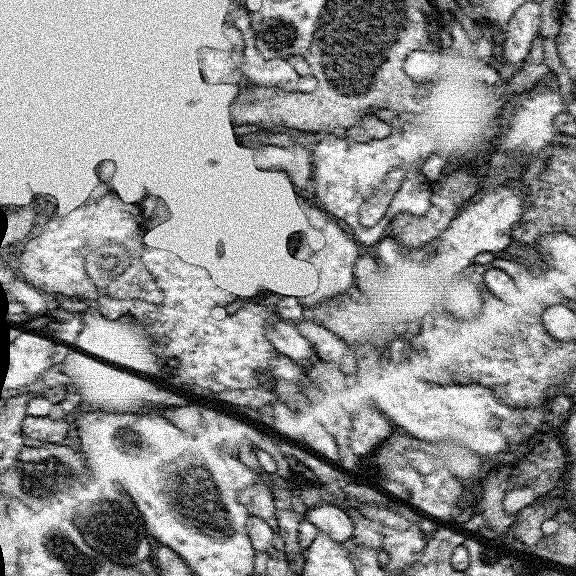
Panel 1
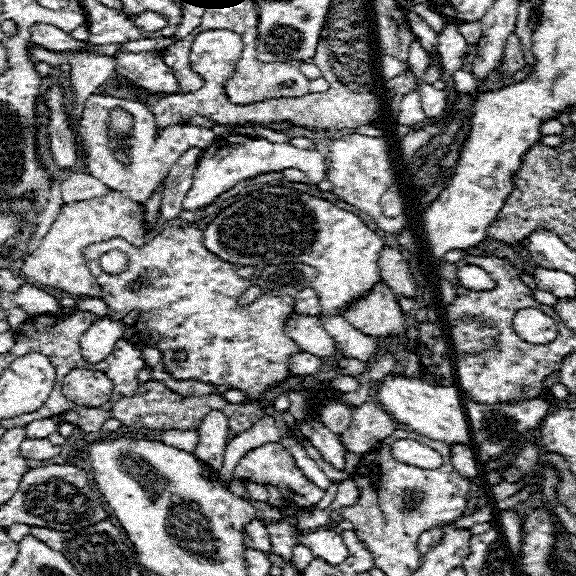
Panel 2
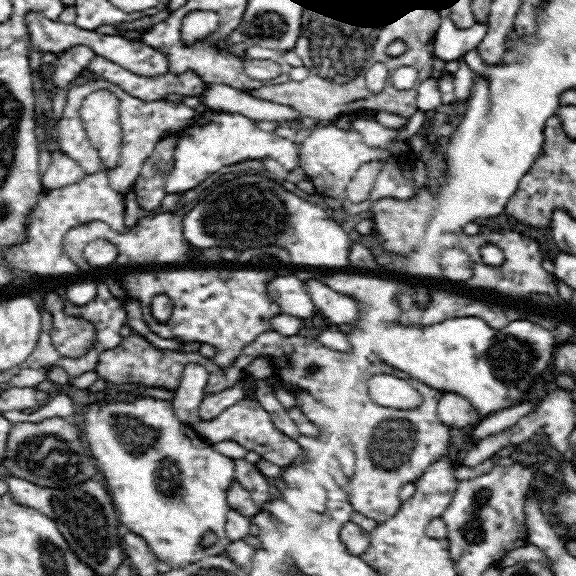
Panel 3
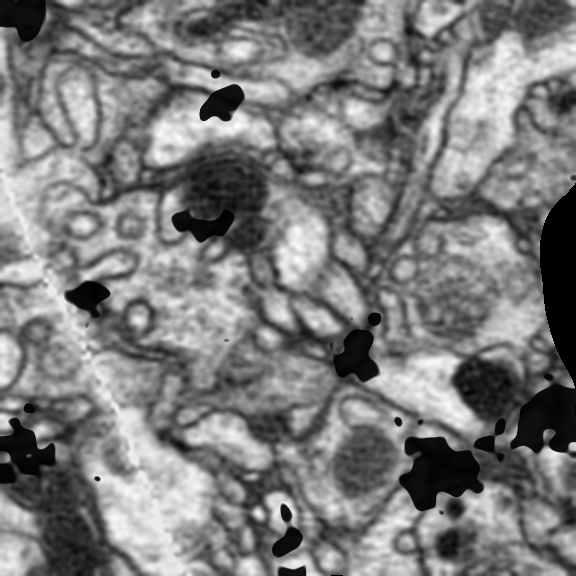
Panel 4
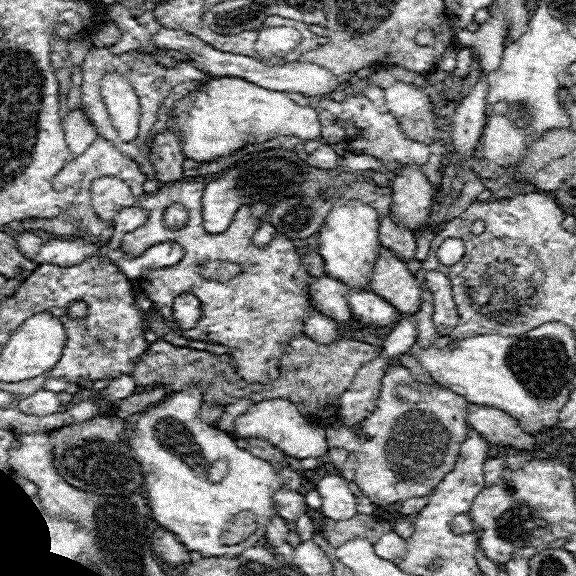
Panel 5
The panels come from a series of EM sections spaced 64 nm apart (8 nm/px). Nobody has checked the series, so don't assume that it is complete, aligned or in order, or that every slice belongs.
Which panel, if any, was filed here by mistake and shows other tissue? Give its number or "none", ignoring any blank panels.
none

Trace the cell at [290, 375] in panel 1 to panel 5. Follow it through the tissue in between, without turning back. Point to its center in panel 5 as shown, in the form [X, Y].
[320, 328]

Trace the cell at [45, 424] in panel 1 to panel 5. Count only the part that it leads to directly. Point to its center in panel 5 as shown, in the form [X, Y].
[45, 403]

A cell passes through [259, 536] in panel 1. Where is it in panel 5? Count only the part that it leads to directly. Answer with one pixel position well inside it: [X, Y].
[277, 530]

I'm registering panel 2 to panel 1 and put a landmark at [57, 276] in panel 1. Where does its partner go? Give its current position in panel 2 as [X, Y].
[60, 277]

